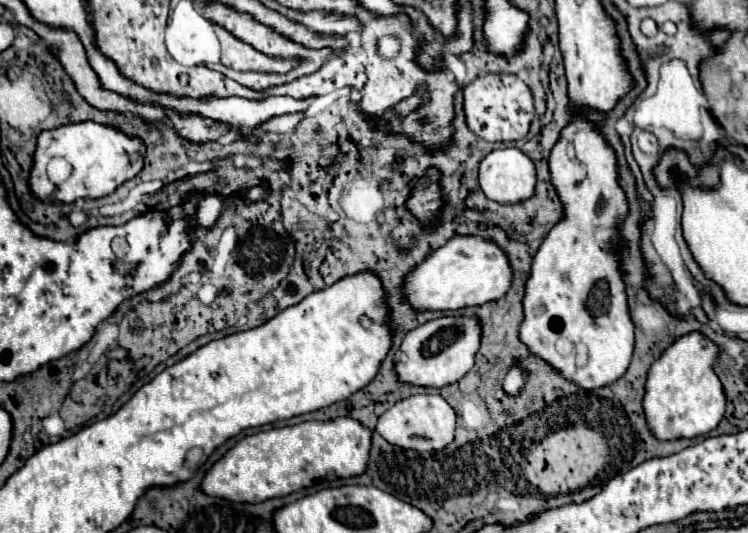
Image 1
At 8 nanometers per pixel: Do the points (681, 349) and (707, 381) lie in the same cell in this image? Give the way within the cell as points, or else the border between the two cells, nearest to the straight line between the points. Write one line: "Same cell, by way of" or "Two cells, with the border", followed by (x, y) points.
Same cell, by way of (707, 376)

